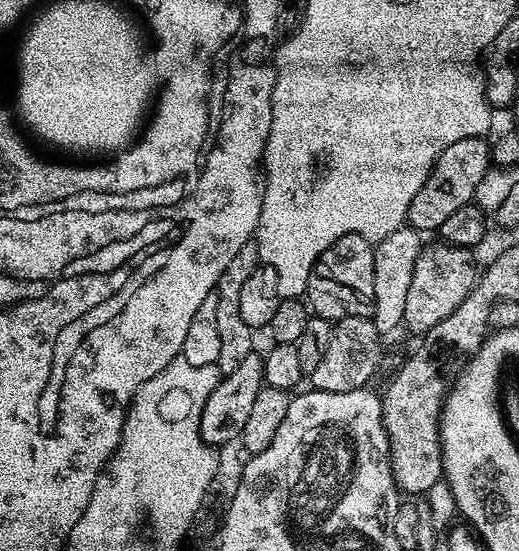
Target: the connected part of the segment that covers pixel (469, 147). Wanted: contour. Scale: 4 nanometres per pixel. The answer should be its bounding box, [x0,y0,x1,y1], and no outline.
[408,136,491,234]

